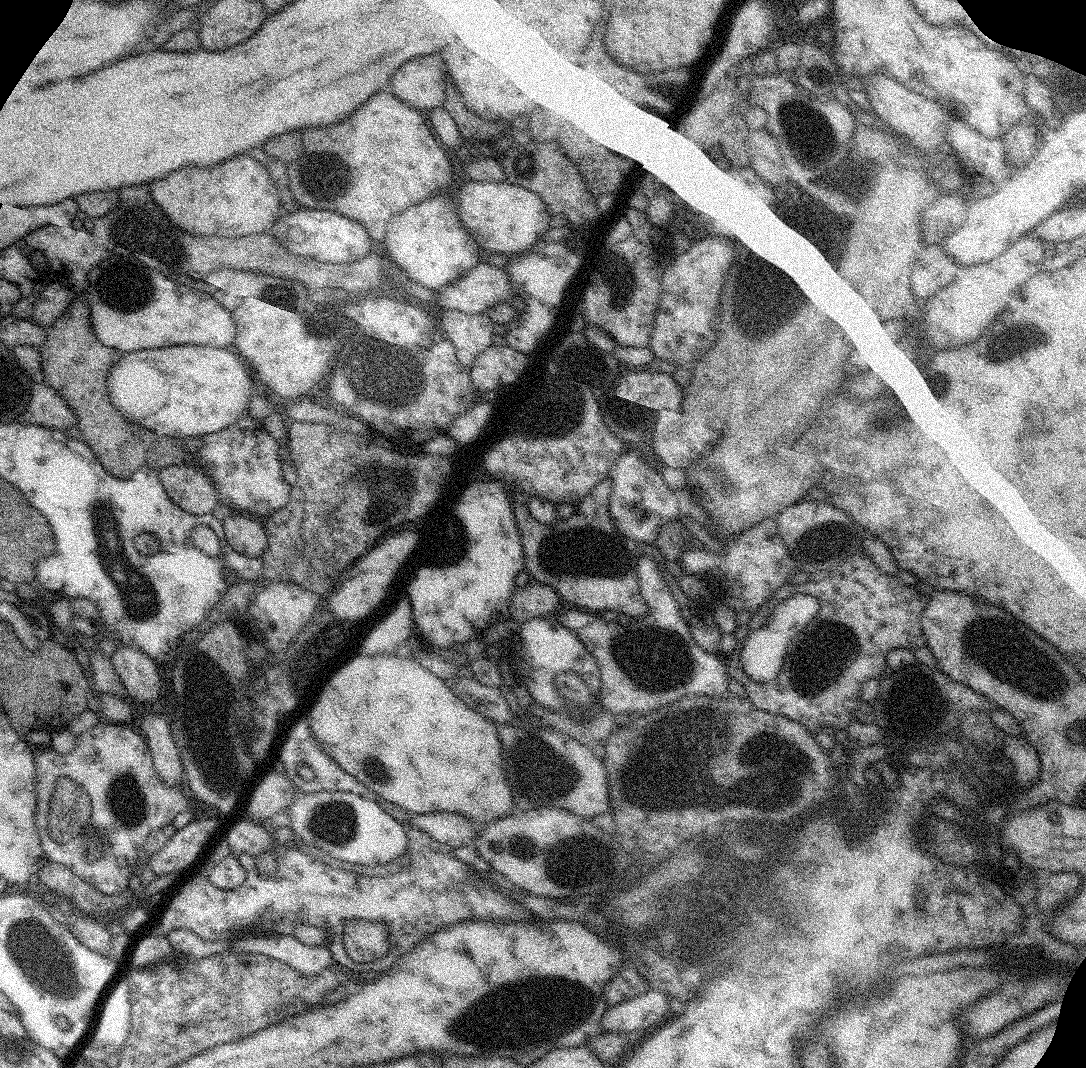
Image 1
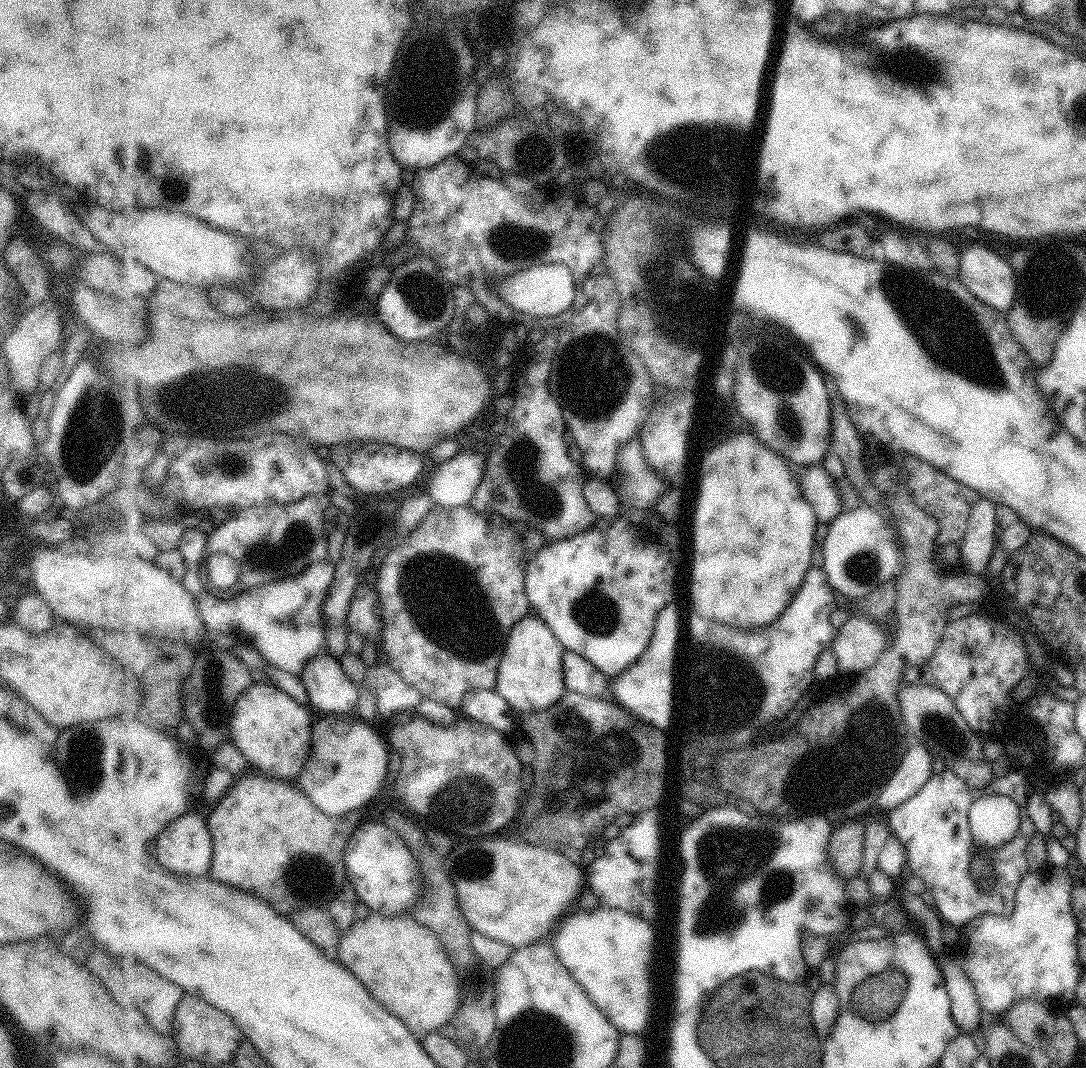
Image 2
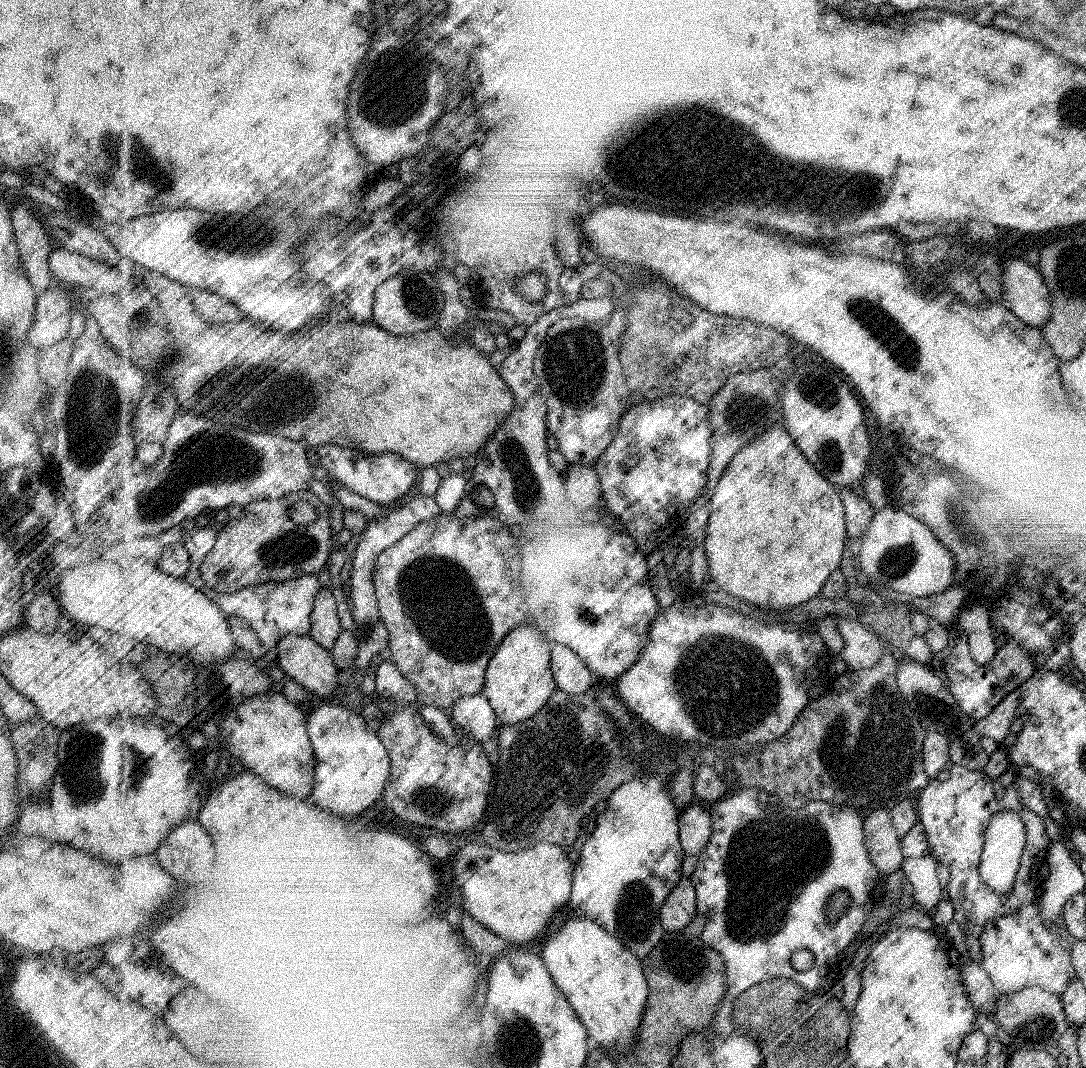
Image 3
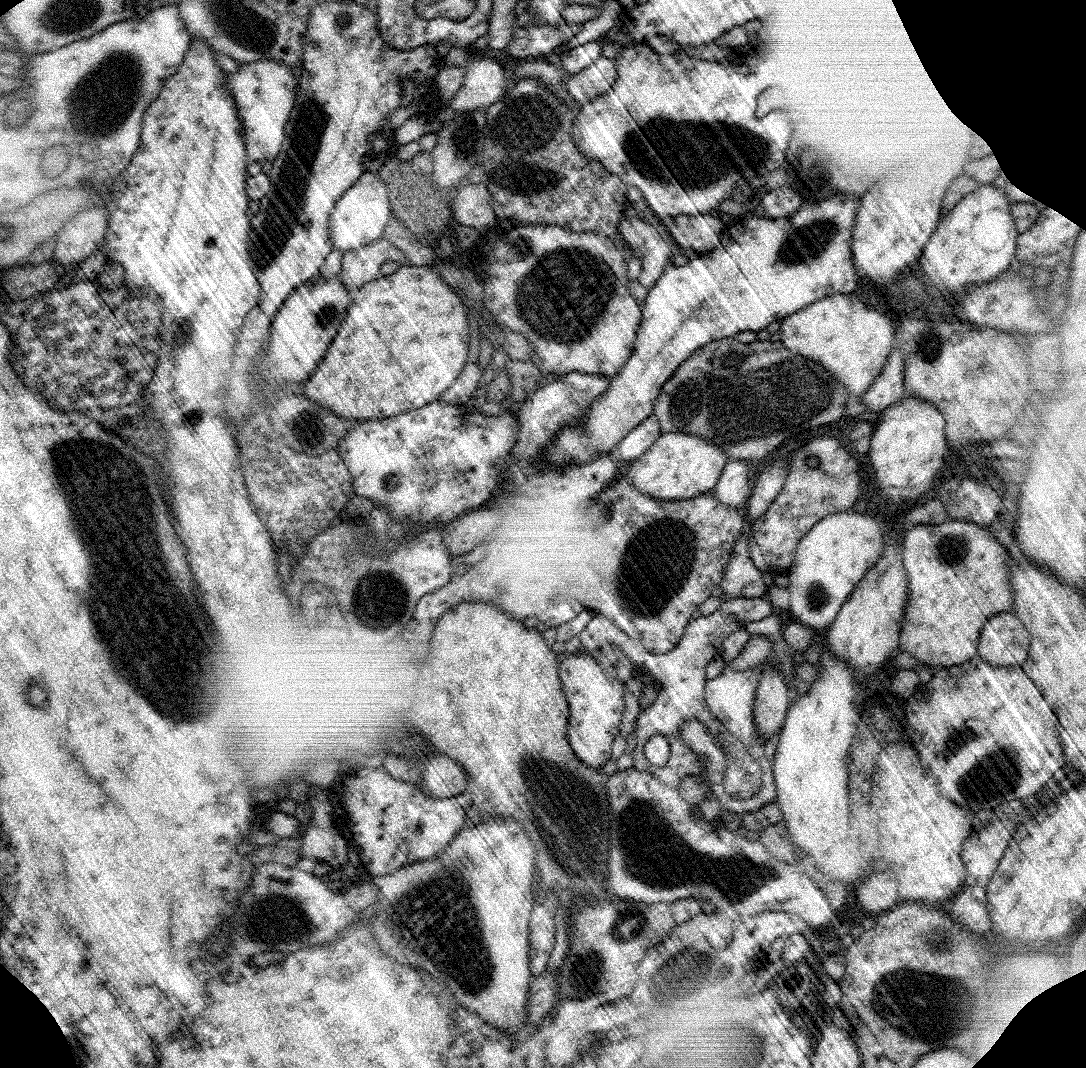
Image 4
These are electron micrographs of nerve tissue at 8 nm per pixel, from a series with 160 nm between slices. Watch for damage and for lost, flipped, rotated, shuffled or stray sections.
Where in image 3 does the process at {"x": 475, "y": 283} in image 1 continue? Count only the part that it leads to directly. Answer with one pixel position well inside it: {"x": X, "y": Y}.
{"x": 302, "y": 659}

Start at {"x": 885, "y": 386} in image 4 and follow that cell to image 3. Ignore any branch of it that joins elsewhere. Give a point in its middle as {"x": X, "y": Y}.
{"x": 486, "y": 942}

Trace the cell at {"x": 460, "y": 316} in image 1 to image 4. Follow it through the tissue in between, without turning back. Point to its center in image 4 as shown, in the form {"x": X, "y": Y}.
{"x": 740, "y": 577}

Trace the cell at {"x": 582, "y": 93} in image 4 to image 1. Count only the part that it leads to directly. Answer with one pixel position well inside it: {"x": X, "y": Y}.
{"x": 139, "y": 676}

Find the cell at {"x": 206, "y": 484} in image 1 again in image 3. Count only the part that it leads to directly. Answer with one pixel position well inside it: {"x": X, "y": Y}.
{"x": 679, "y": 910}

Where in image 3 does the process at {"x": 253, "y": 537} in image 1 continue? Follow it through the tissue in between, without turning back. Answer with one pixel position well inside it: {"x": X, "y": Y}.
{"x": 696, "y": 826}

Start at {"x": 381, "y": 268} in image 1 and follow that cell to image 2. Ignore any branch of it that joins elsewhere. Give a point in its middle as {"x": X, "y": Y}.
{"x": 474, "y": 1028}

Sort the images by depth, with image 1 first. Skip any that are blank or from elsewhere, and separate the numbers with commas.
1, 2, 3, 4

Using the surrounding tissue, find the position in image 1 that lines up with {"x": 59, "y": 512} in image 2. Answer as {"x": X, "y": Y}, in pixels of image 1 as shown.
{"x": 762, "y": 80}

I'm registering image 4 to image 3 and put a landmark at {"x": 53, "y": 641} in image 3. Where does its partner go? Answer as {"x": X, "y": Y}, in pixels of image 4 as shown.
{"x": 904, "y": 882}

